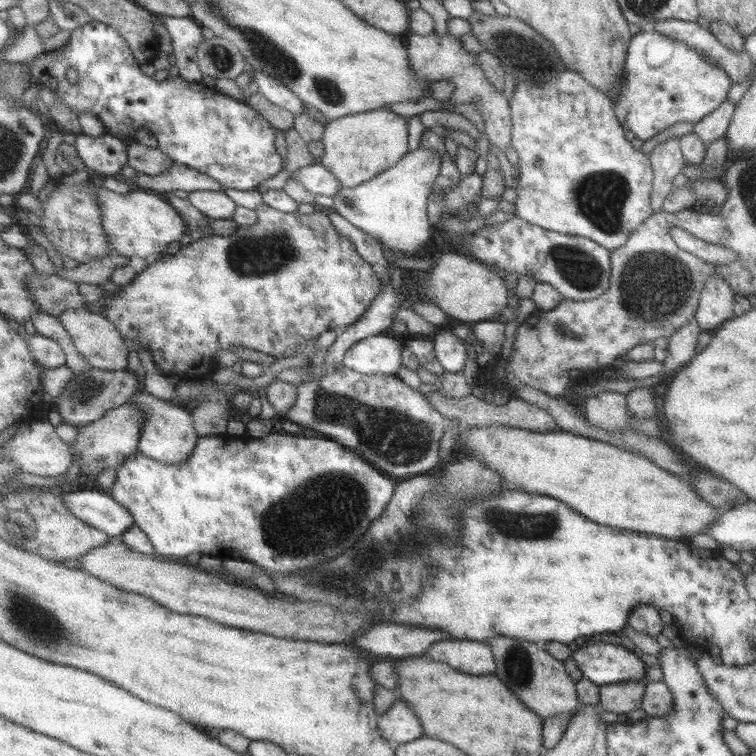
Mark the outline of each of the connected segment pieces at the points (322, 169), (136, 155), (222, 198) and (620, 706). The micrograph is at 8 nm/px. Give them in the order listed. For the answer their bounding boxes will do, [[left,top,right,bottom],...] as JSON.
[[290,161,344,198],[129,140,175,175],[188,191,239,220],[600,680,647,714]]

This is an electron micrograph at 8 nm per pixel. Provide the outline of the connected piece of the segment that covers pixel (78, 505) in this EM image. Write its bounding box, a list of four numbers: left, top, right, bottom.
[63,489,137,537]

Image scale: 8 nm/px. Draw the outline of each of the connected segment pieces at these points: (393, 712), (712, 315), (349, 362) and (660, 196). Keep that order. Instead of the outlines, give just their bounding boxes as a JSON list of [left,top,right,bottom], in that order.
[[378,698,424,746],[695,274,735,329],[344,333,402,375],[649,137,688,213]]

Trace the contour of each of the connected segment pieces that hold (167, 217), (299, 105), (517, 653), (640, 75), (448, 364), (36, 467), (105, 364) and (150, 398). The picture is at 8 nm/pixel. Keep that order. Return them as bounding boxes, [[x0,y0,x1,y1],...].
[[98,186,191,261],[253,70,305,116],[489,638,581,719],[613,30,732,141],[431,327,468,371],[3,415,74,477],[60,307,131,370],[130,390,201,465]]

